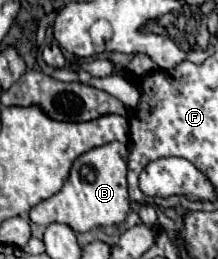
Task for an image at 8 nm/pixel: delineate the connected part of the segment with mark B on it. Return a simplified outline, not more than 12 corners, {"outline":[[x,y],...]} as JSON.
{"outline":[[127,145],[79,155],[33,223],[75,233],[129,213]]}

